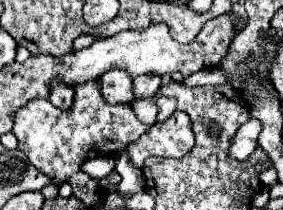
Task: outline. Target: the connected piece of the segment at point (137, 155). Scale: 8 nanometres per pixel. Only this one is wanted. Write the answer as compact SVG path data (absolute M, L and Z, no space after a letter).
M173 113L171 119L153 125L149 131L145 131L135 143L127 145L127 151L131 147L131 163L135 167L143 167L143 161L147 157L159 155L159 157L183 157L193 147L193 129L189 115Z

